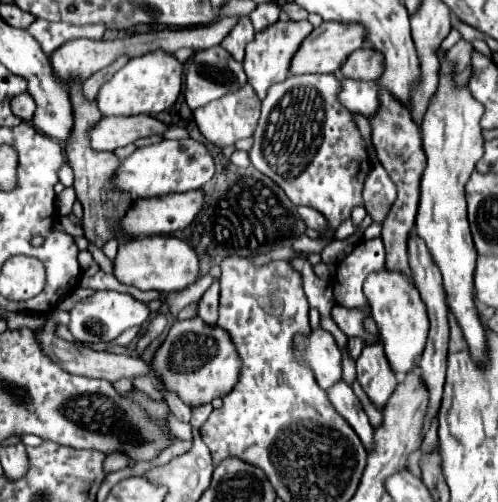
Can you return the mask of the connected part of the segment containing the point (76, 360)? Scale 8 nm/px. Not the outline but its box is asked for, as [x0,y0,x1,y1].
[37,318,151,382]

